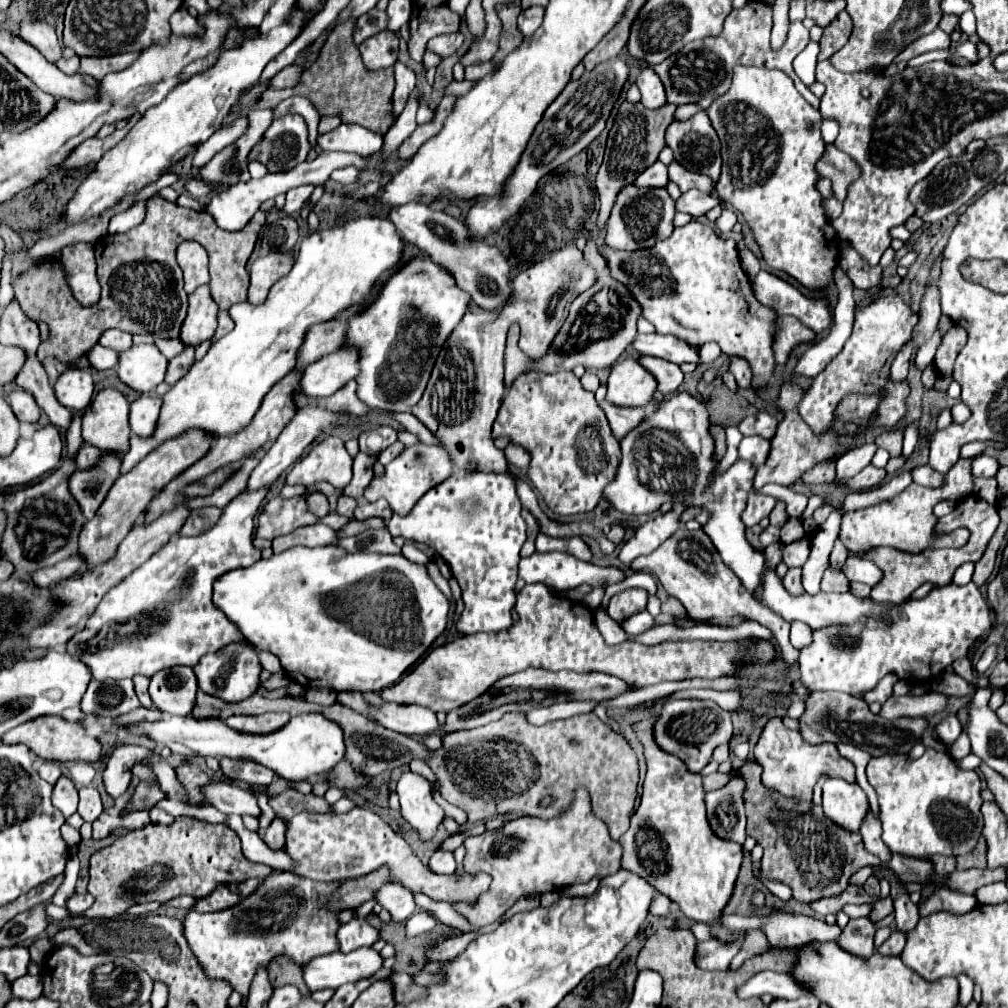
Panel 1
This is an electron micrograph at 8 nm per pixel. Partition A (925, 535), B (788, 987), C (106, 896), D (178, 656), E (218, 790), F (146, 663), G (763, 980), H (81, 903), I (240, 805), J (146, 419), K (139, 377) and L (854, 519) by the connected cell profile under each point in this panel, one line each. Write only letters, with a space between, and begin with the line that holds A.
A L
B G
C
D F
E I
H
J
K

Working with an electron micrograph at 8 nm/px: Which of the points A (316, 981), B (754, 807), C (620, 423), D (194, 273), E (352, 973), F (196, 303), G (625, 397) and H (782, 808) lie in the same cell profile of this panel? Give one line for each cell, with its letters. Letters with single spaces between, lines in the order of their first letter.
A E
B H
C
D
F
G

